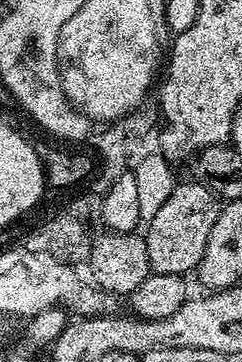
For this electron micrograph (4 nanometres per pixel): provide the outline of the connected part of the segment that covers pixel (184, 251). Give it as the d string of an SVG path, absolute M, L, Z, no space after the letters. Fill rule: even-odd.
M194 182L178 183L169 199L157 214L146 223L143 237L152 269L161 272L179 272L196 269L203 257L209 231L218 216L218 203L214 193Z

